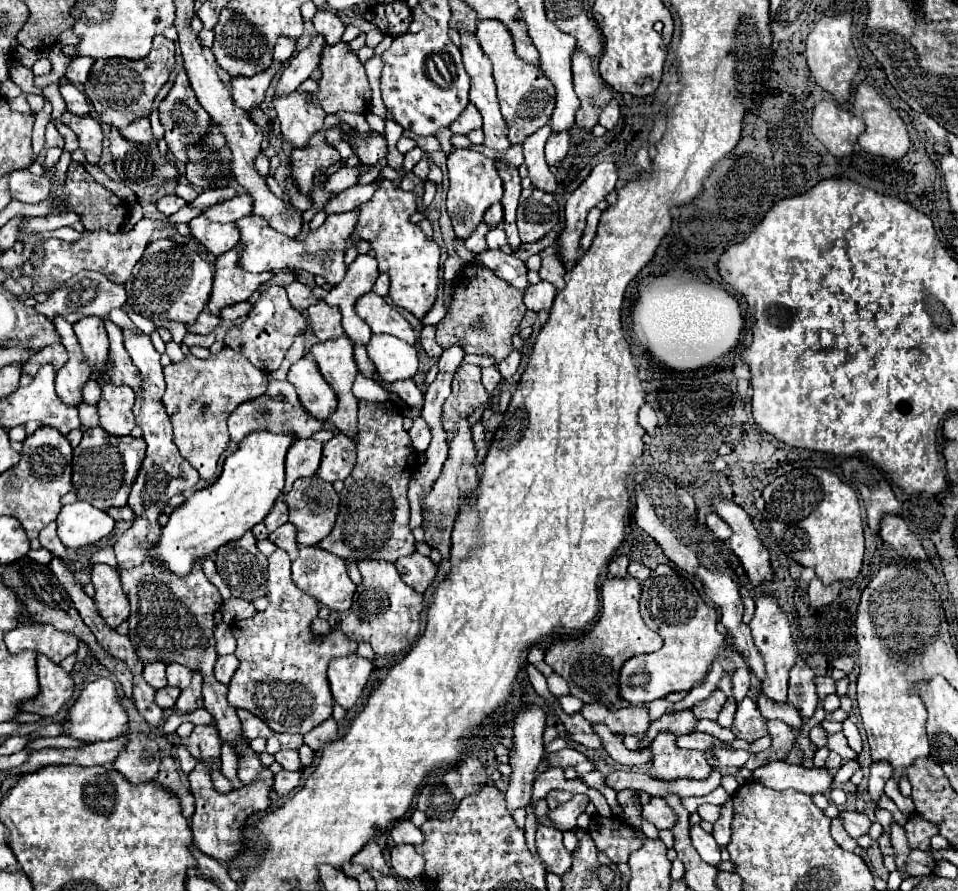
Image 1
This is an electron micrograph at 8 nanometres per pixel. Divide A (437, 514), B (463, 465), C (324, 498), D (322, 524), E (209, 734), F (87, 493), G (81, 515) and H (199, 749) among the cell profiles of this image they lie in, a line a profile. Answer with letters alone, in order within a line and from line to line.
A B
C D
E H
F
G

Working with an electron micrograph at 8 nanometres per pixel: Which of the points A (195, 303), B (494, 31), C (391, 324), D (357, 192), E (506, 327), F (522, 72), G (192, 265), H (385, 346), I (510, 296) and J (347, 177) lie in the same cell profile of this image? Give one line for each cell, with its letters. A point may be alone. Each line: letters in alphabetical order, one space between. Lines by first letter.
A G
B F
C
D
E I
H
J

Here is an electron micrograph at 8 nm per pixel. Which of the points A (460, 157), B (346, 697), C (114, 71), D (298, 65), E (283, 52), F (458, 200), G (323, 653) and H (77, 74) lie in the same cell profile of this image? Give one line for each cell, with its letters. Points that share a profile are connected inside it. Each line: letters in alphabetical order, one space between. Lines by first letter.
A F
B
C
D
E
G
H

